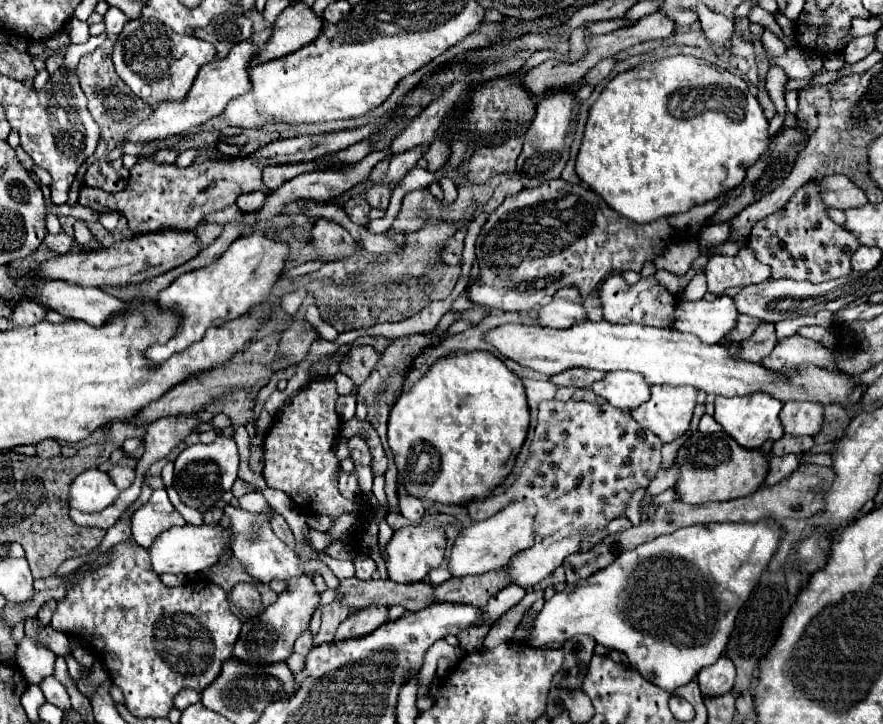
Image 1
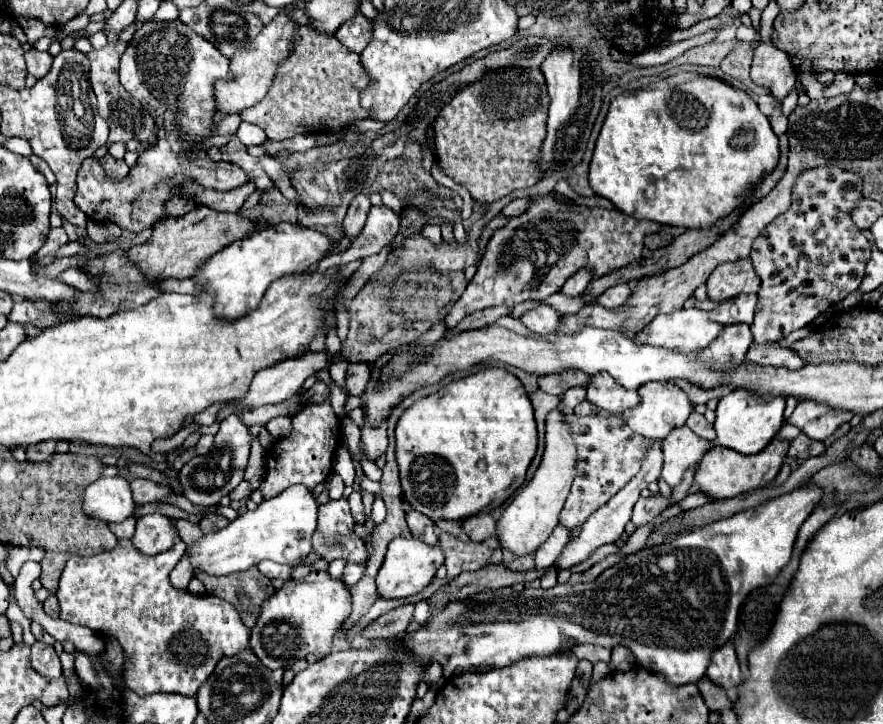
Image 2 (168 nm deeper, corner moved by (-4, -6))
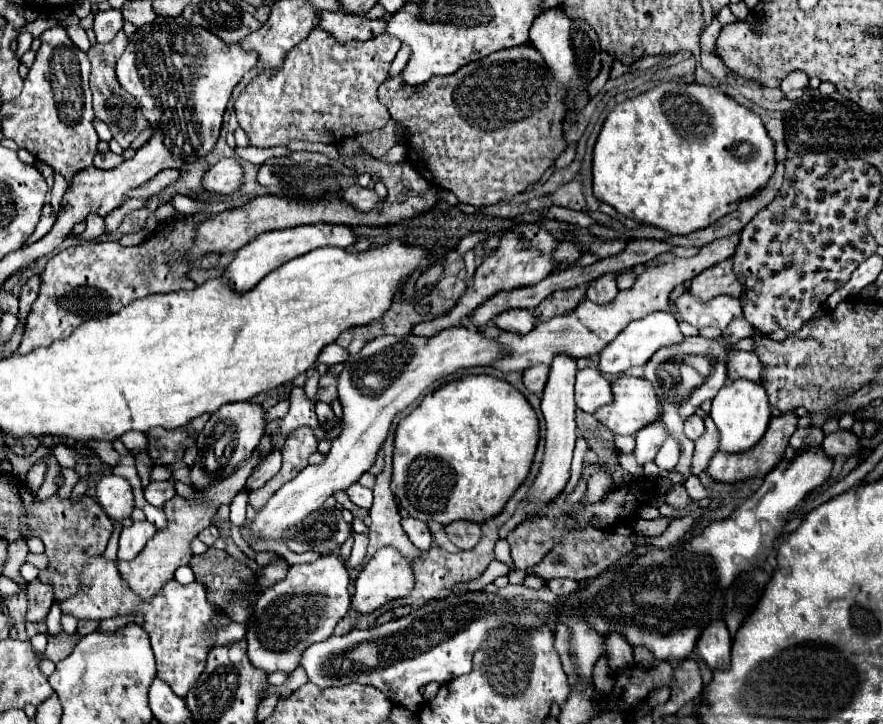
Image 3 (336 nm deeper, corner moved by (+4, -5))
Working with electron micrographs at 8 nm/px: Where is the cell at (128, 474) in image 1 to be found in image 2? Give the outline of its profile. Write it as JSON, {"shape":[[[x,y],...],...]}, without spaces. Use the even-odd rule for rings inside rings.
{"shape":[[[136,478],[130,482],[130,490],[134,496],[136,504],[148,504],[148,502],[156,502],[160,498],[164,498],[166,494],[170,494],[168,486],[156,484],[152,480],[144,480],[144,478]]]}

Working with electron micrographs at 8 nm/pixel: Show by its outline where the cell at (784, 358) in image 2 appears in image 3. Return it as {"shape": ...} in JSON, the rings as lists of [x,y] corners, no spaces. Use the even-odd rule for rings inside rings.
{"shape":[[[730,351],[728,353],[728,379],[750,379],[750,381],[760,381],[762,379],[762,369],[764,365],[752,351]]]}

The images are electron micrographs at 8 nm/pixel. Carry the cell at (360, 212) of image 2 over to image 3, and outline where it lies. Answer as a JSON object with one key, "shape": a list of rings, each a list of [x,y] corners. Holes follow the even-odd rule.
{"shape":[[[352,185],[344,191],[344,199],[358,211],[370,211],[374,209],[374,205],[380,201],[380,197],[376,195],[374,189],[370,187],[360,187],[360,185]]]}

